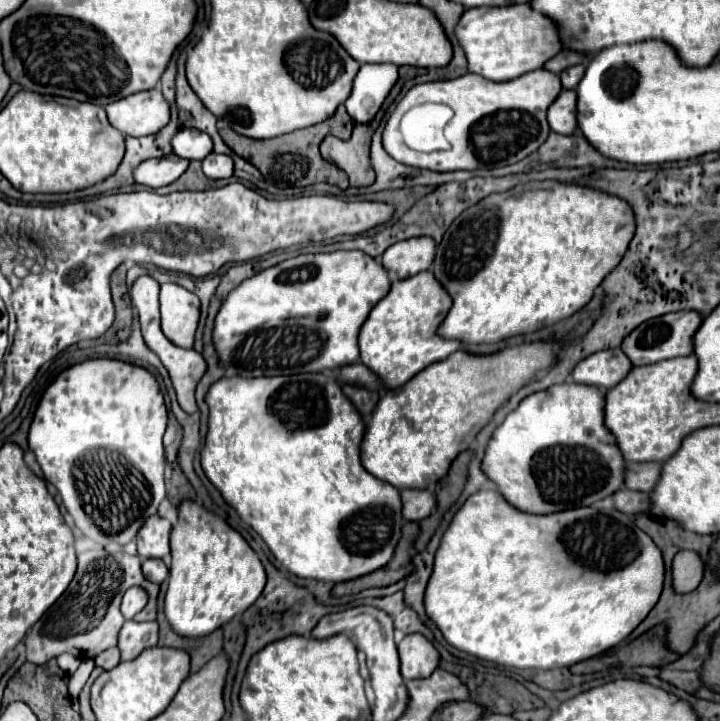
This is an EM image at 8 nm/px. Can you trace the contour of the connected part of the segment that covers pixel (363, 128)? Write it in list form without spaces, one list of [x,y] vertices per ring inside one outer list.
[[[355,124],[349,140],[339,140],[327,136],[321,142],[321,156],[327,162],[333,162],[343,172],[347,172],[351,186],[371,186],[375,182],[375,172],[369,162],[371,136],[377,124]]]

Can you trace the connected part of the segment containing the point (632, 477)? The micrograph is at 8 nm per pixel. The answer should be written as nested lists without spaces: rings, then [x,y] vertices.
[[[627,462],[627,476],[625,486],[631,490],[651,492],[661,476],[661,462],[643,462],[643,464],[629,464]]]

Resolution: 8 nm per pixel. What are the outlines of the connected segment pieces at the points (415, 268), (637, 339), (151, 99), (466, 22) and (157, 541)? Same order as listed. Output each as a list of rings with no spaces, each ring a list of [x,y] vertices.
[[[429,236],[411,238],[393,244],[383,254],[383,266],[387,270],[395,270],[399,278],[415,276],[423,270],[429,270],[435,258],[435,240]]]
[[[671,312],[665,314],[657,320],[651,322],[643,322],[639,328],[635,328],[621,344],[623,352],[629,356],[629,360],[633,362],[633,366],[643,366],[643,364],[653,364],[659,360],[667,360],[667,358],[677,358],[677,356],[689,356],[693,354],[693,336],[697,332],[697,328],[701,326],[703,316],[699,316],[699,312]]]
[[[159,88],[121,98],[119,102],[109,104],[105,110],[109,122],[125,136],[157,134],[171,116],[169,104]]]
[[[529,2],[507,8],[469,8],[461,16],[455,34],[465,50],[469,72],[481,74],[493,82],[513,80],[543,68],[543,64],[561,50],[559,28],[555,28],[553,20],[535,12]]]
[[[149,516],[143,524],[143,528],[137,532],[137,548],[141,558],[161,558],[169,560],[169,532],[171,522],[161,516]]]

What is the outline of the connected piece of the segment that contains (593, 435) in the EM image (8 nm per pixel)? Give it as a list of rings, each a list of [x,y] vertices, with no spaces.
[[[563,382],[521,400],[517,410],[493,432],[483,472],[493,480],[509,504],[529,514],[553,514],[567,508],[591,506],[623,488],[625,460],[615,448],[615,436],[603,428],[603,392],[585,384]]]

